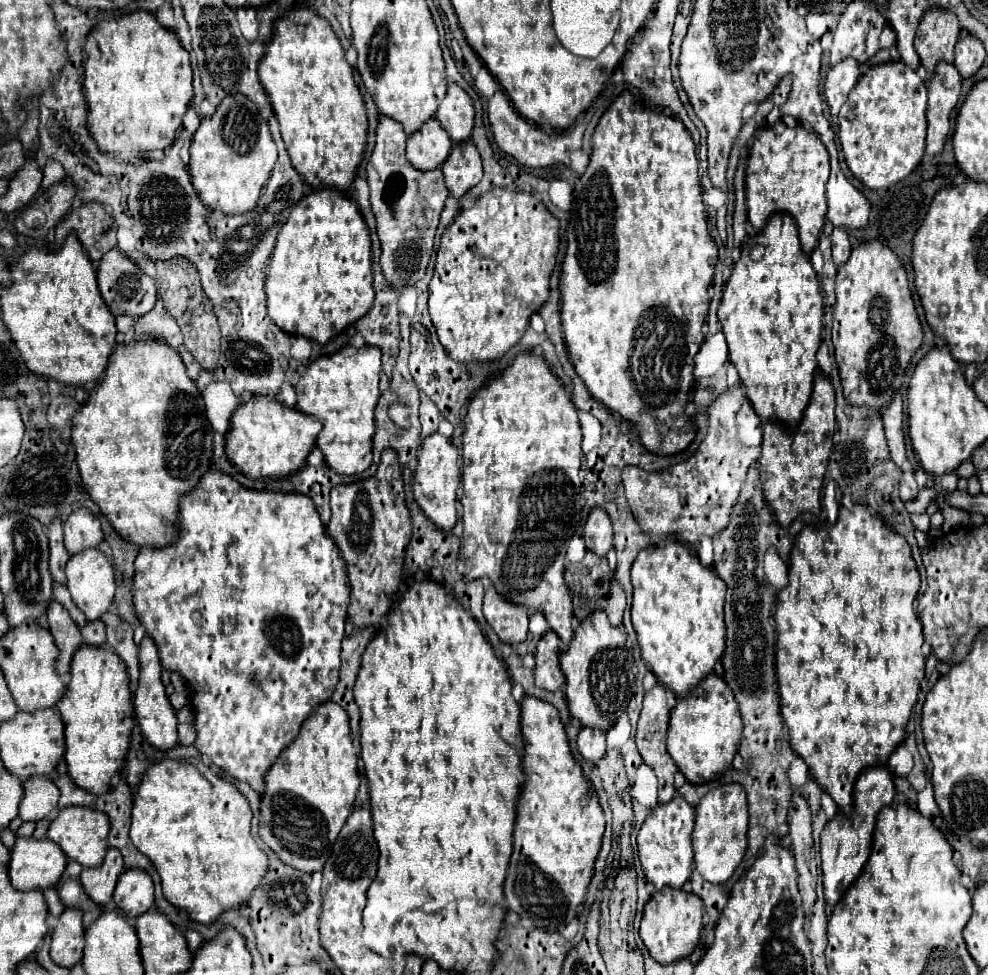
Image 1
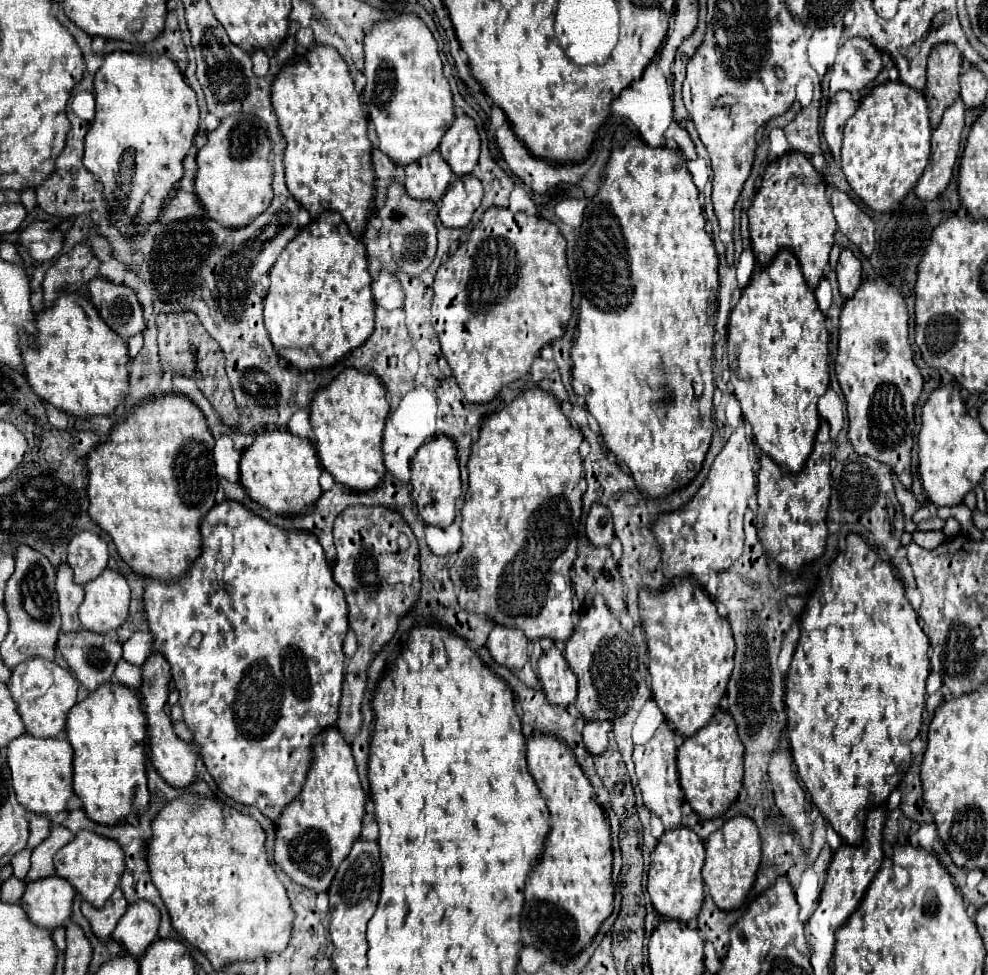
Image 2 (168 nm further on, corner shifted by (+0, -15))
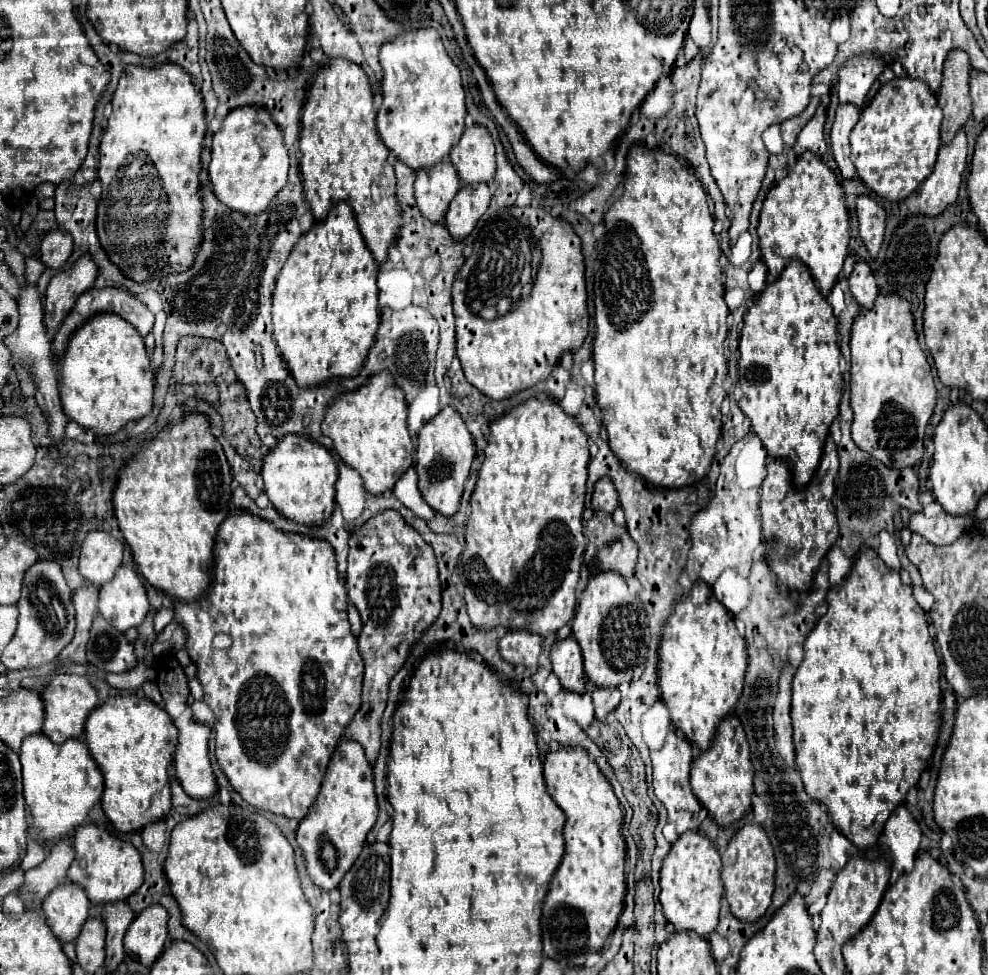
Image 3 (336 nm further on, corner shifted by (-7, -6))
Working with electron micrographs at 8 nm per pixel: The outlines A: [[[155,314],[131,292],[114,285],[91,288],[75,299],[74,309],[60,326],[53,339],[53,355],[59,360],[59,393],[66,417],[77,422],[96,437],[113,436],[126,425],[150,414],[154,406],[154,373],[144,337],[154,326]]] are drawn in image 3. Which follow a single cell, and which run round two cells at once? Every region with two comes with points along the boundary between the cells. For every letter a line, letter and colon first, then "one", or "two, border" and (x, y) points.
A: two, border (143, 337), (123, 317), (115, 313), (94, 314), (70, 335), (59, 360)

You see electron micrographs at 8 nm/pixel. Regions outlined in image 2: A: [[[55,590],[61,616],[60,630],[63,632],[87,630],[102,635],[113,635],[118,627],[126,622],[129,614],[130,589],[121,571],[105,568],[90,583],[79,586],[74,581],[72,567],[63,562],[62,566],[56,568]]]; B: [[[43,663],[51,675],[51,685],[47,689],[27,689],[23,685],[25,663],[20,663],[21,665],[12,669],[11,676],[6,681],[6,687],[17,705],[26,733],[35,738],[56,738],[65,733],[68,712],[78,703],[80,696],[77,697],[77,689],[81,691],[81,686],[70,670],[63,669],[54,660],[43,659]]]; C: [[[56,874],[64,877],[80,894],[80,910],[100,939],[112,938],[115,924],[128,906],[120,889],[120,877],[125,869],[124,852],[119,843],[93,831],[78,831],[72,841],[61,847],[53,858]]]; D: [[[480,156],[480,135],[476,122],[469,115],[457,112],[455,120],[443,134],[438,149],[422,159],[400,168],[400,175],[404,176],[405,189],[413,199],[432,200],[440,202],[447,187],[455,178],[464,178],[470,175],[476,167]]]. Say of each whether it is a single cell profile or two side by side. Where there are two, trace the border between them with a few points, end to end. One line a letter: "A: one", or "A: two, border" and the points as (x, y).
A: two, border (83, 586), (83, 597), (77, 609), (77, 618), (83, 629)
B: one
C: two, border (119, 886), (100, 906), (94, 906), (87, 901), (82, 902)
D: two, border (438, 149), (441, 158), (456, 177)

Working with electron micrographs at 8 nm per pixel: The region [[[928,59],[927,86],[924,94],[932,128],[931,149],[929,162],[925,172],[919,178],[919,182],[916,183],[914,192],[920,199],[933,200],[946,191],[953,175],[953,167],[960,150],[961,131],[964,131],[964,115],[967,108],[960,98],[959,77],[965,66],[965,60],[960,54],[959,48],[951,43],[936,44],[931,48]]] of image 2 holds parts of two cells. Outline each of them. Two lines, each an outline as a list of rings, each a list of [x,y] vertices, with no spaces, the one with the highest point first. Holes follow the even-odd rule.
[[[943,42],[931,48],[928,59],[924,94],[931,128],[938,128],[944,111],[960,98],[959,77],[965,60],[956,45]]]
[[[957,98],[944,111],[938,128],[932,128],[929,162],[914,188],[920,199],[933,200],[946,191],[960,150],[966,109]]]

